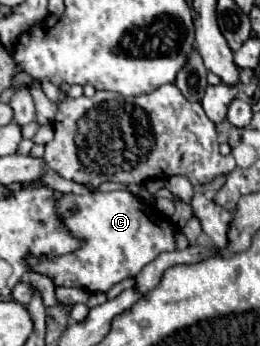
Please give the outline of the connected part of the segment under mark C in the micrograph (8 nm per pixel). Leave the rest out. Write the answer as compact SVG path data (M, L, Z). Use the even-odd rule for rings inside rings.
M125 190L95 192L89 196L63 194L55 204L55 212L69 232L83 242L81 248L63 256L25 256L29 270L49 276L55 286L77 286L87 292L107 292L113 284L137 276L141 268L161 252L175 250L175 224L153 204L147 206ZM71 206L79 206L79 212L67 216Z

